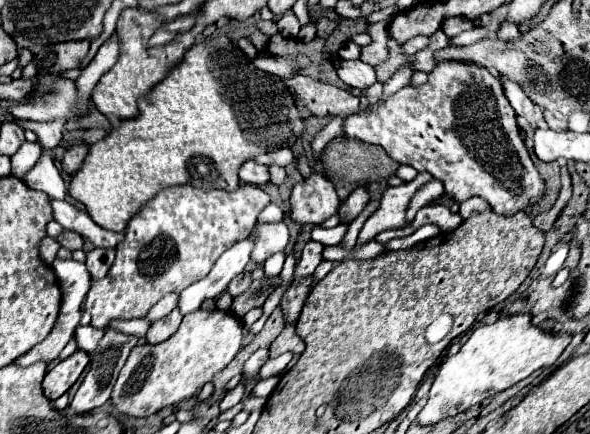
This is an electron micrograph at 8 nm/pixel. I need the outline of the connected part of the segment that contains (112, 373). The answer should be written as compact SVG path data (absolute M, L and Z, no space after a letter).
M107 328L101 342L97 344L95 352L91 354L91 360L89 360L89 370L81 382L81 386L77 388L69 408L75 412L75 414L87 414L87 412L93 412L95 408L103 406L109 398L111 398L111 390L113 390L113 384L119 376L119 370L123 368L129 352L133 346L137 346L137 340L139 336L131 336L131 334L123 334L115 328Z

